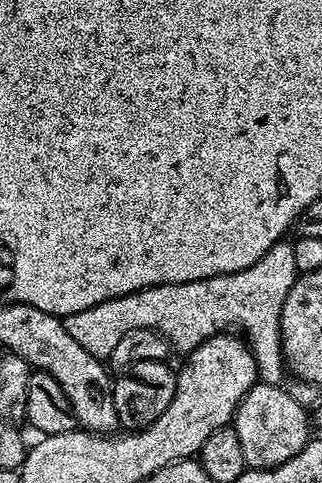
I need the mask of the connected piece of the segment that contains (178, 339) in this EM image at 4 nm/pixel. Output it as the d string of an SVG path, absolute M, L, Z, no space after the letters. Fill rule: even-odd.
M284 240L282 242L278 242L277 244L273 244L273 248L269 248L269 252L265 252L265 256L261 256L261 260L257 260L257 264L253 264L241 272L222 274L221 276L213 276L212 278L206 278L205 280L193 280L192 282L186 282L185 284L161 284L160 286L154 286L153 288L138 290L129 296L117 296L113 300L105 300L93 308L85 308L85 312L73 312L69 316L62 318L63 323L65 324L65 332L69 332L69 336L73 336L73 340L77 340L77 344L81 344L81 348L85 348L85 352L89 352L93 356L97 356L100 360L110 359L111 353L113 352L113 347L117 345L117 340L121 340L121 336L125 336L125 332L129 332L133 328L149 328L153 332L157 332L163 338L167 339L172 351L178 352L178 350L180 350L180 355L183 356L194 352L199 345L201 345L205 340L209 340L214 334L238 332L245 339L247 345L251 347L251 354L255 357L257 372L259 373L258 381L268 382L274 386L283 386L285 382L283 377L288 377L289 371L287 368L287 363L283 361L283 341L281 340L281 308L283 307L285 296L289 296L289 288L293 288L295 279L301 270L298 260L295 259L295 250L290 246L289 242L290 241Z

